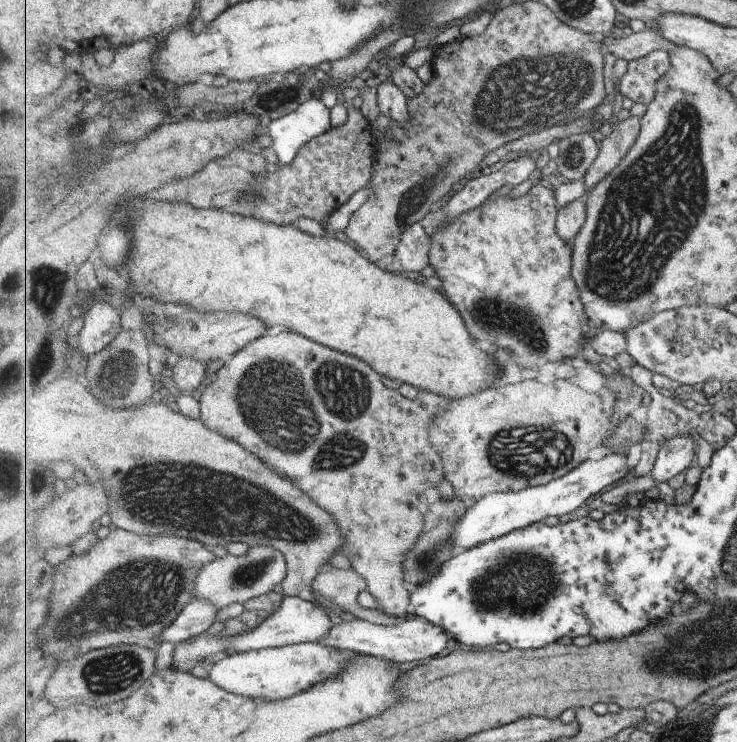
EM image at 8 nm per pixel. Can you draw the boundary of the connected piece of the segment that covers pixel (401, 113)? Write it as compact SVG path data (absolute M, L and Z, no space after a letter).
M389 77L377 86L378 108L383 116L395 119L402 124L402 127L410 127L410 110L408 107L408 96L398 87L394 80Z

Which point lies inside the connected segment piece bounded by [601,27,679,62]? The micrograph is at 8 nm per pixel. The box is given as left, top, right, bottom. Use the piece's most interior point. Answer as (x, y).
(637, 45)

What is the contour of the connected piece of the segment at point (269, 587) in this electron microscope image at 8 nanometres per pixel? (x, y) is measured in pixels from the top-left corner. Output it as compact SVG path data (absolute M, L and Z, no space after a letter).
M253 546L248 555L236 557L230 552L222 558L206 564L196 580L196 596L213 601L219 608L225 608L233 602L247 602L255 596L263 596L267 592L279 591L278 587L286 578L289 564L286 556L272 546Z

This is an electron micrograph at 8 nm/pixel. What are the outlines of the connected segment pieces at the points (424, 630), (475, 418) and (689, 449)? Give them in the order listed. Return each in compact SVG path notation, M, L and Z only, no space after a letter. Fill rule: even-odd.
M423 617L395 626L381 626L357 618L350 622L337 621L328 636L317 642L333 645L345 653L362 653L400 663L425 660L441 654L449 646L449 637L447 630Z
M587 364L585 367L577 370L571 370L567 367L559 369L557 371L557 380L552 383L543 383L536 379L525 379L519 383L507 383L498 387L489 387L482 391L477 390L476 393L467 395L466 397L450 399L448 408L434 417L431 426L431 434L433 444L438 450L438 453L442 456L442 462L446 468L448 481L454 485L457 496L459 496L470 509L484 496L493 493L510 493L511 491L521 492L531 487L546 485L570 473L580 464L587 462L590 459L589 456L591 456L591 452L593 452L595 448L600 450L601 444L605 441L605 438L603 438L603 424L597 424L601 412L597 412L597 408L595 408L595 404L591 402L591 396L589 396L587 392L617 392L617 390L613 390L613 388L607 386L607 380L609 380L609 378L605 376L605 372L599 370L597 365Z
M674 436L665 441L659 448L656 463L651 470L651 476L656 484L669 480L683 470L695 465L697 441L690 436Z

